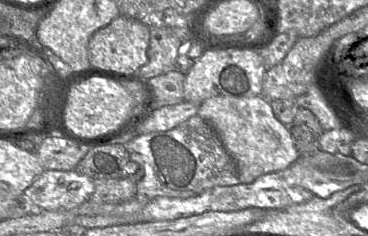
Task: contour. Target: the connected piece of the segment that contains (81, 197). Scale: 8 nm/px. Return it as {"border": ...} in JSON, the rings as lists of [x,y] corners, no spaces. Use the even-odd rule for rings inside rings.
{"border":[[[75,169],[44,170],[25,190],[25,196],[42,210],[72,209],[86,202],[95,181]]]}

